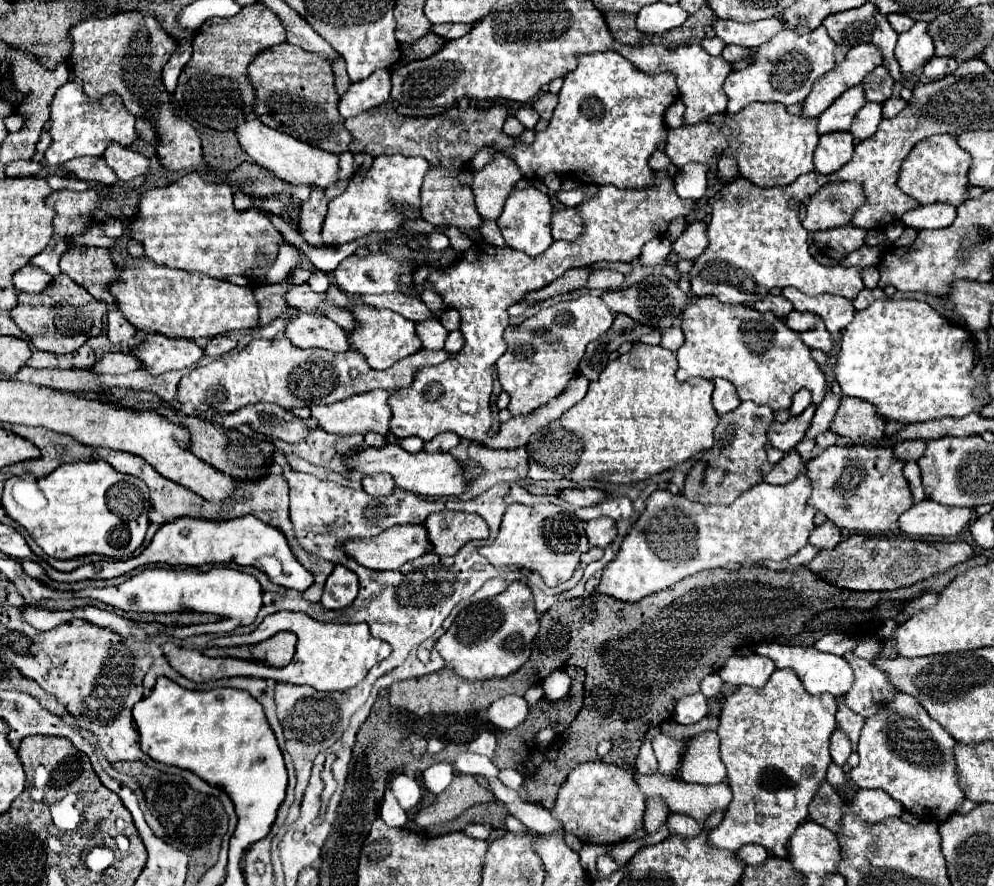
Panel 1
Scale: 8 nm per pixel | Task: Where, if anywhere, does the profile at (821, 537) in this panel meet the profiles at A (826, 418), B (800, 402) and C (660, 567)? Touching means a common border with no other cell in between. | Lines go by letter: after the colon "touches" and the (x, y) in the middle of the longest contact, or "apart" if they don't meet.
A: apart
B: apart
C: touches (809, 534)

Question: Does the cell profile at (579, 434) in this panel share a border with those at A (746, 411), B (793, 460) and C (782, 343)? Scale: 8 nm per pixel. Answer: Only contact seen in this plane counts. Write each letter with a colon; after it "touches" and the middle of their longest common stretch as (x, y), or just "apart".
A: touches (713, 436)
B: apart
C: touches (688, 378)

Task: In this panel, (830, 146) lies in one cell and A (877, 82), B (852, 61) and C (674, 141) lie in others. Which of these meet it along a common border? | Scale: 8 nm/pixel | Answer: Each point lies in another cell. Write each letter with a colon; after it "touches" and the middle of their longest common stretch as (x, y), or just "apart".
A: apart
B: apart
C: touches (814, 152)

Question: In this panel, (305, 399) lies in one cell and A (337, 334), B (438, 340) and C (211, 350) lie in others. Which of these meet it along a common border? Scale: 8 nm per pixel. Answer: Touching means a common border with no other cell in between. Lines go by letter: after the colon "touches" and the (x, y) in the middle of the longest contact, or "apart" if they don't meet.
A: touches (313, 347)
B: touches (432, 349)
C: touches (224, 354)

